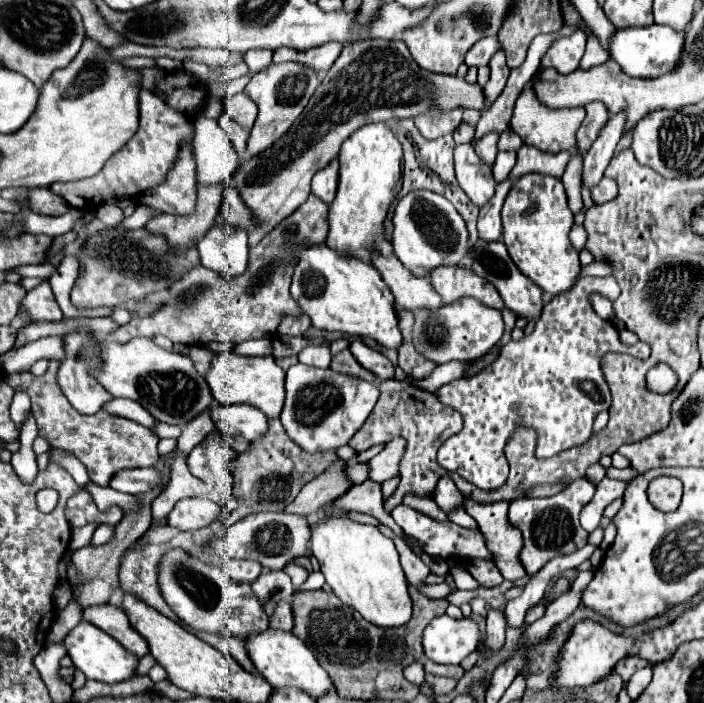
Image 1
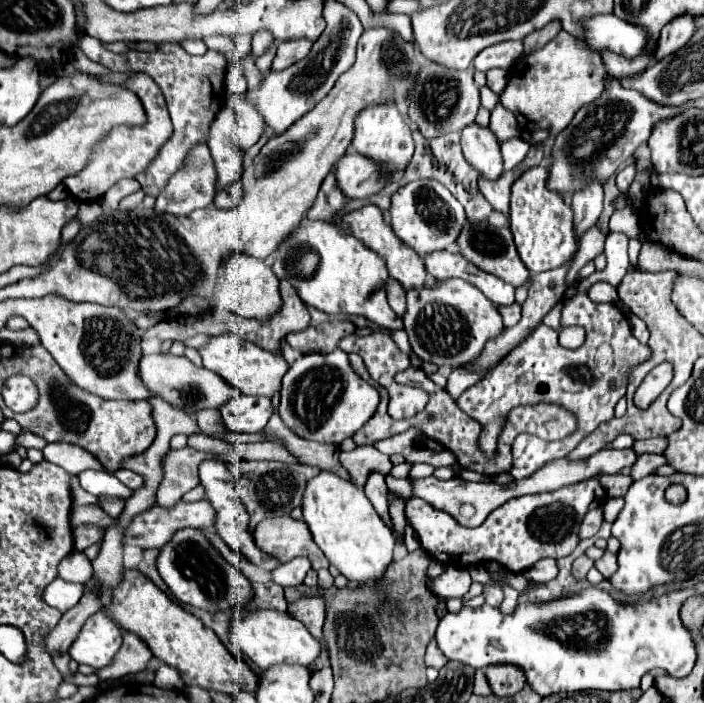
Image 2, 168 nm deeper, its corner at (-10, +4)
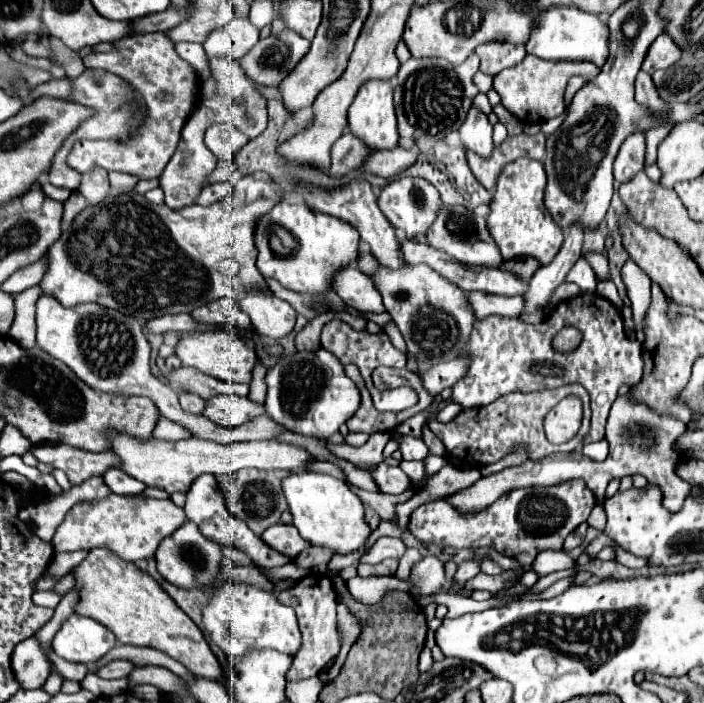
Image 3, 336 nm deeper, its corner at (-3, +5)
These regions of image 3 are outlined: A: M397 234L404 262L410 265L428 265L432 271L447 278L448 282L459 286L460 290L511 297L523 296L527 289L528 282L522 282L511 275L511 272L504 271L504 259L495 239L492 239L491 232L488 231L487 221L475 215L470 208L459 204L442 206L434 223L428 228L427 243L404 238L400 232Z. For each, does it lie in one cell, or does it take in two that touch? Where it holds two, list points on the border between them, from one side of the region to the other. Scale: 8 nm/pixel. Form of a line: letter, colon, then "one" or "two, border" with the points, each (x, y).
A: two, border (427, 242), (430, 246), (442, 249), (465, 264), (494, 268), (502, 267)

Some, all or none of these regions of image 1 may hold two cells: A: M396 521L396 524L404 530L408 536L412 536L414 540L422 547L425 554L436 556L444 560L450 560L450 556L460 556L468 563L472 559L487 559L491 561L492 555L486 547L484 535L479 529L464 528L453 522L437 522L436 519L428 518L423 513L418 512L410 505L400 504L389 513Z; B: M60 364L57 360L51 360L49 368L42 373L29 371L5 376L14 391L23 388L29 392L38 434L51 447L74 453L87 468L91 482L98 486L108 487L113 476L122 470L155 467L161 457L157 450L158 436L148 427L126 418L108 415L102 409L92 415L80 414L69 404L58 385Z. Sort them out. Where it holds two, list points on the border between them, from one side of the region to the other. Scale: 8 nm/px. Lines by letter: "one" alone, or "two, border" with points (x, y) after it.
A: one
B: one

